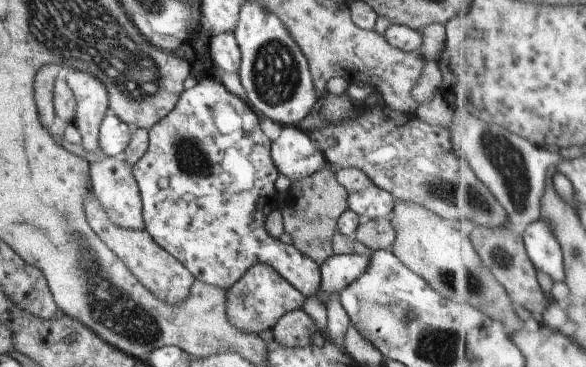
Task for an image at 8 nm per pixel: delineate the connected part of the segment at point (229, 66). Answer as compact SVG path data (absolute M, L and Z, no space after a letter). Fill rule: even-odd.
M233 33L209 37L206 52L211 54L211 64L219 68L219 74L235 74L240 65L240 50L235 42Z

